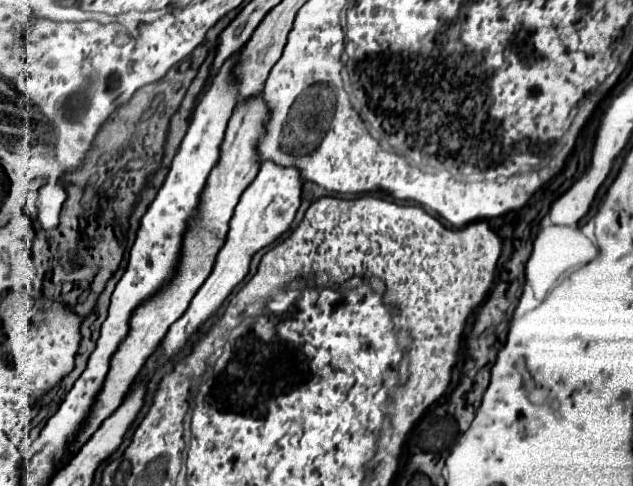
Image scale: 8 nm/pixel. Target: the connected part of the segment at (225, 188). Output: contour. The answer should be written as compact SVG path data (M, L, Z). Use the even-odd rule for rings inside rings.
M257 93L257 97L247 97L243 103L239 103L229 119L229 127L221 145L221 159L219 165L209 175L207 187L201 195L201 205L197 211L197 217L189 221L189 233L185 235L185 257L181 257L181 269L177 269L177 281L165 289L165 293L157 293L157 297L151 297L133 313L133 321L129 323L129 337L121 343L121 349L117 349L117 355L113 355L109 377L105 379L105 385L101 389L101 397L97 397L97 405L93 405L93 413L89 413L89 425L85 425L85 433L81 433L81 441L73 447L73 453L79 451L79 447L95 433L95 429L121 405L125 393L131 389L133 381L145 367L147 359L157 351L161 345L167 329L171 323L175 323L181 313L185 313L189 301L197 293L197 289L205 283L205 277L209 277L213 269L213 261L217 255L217 249L225 241L225 233L229 229L229 219L233 215L233 209L241 197L241 193L251 185L251 181L257 177L261 159L257 151L259 139L265 135L267 121L271 117L269 107L265 105L263 93Z

